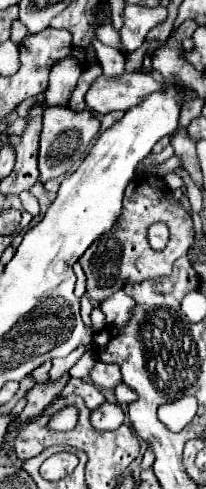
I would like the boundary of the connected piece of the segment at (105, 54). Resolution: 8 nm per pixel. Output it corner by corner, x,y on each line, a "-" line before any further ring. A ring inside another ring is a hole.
96,40
94,50
96,50
98,60
100,60
102,68
104,68
106,78
118,78
118,76
122,76
126,72
126,58
118,50
114,50
110,46
104,46
100,40

